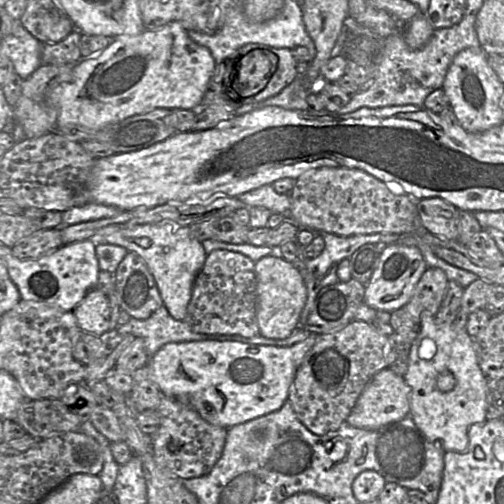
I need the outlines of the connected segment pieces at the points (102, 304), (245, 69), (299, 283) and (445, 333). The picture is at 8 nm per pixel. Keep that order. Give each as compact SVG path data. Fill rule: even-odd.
M91 289L73 312L83 331L106 337L110 330L110 304L103 291Z
M260 51L247 54L240 64L238 73L233 73L232 99L250 97L260 92L269 81L269 77L276 71L277 57L268 52L268 56Z
M277 251L275 255L262 257L254 263L256 278L255 315L260 335L270 339L288 338L298 327L299 319L306 302L307 289L298 268L282 258Z
M423 313L419 322L418 336L410 349L404 379L411 389L409 415L426 439L440 445L445 452L466 451L469 427L486 421L488 379L478 365L473 338L466 329L460 329L454 323L438 321L430 313Z

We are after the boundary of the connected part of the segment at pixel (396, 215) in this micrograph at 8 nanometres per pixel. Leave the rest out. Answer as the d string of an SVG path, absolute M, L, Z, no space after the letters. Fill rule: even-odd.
M322 167L305 172L290 192L290 219L299 229L339 236L361 234L408 234L420 226L416 200L395 195L385 183L359 170Z

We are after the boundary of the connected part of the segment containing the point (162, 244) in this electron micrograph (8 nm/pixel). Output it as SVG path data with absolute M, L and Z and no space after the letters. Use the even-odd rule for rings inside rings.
M176 223L136 225L103 236L92 236L90 239L95 243L119 245L138 254L152 274L169 314L175 320L185 318L195 279L207 257L202 243L190 234L189 226Z

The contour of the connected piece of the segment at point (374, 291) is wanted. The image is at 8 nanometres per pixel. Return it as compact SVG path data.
M389 244L380 254L378 265L365 286L364 303L375 310L393 312L405 307L411 299L414 289L423 273L427 270L426 262L417 247L401 244Z

